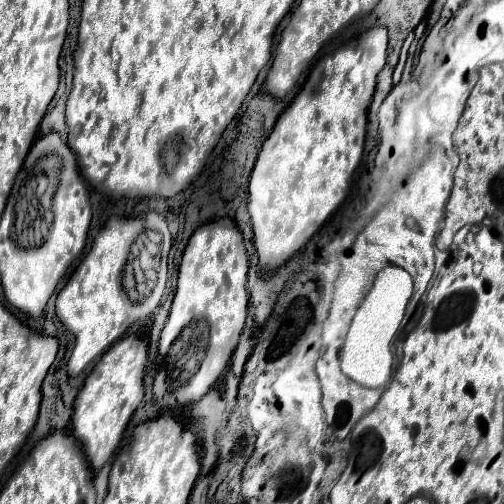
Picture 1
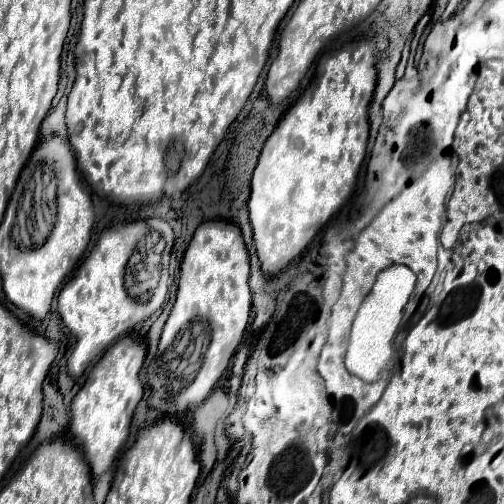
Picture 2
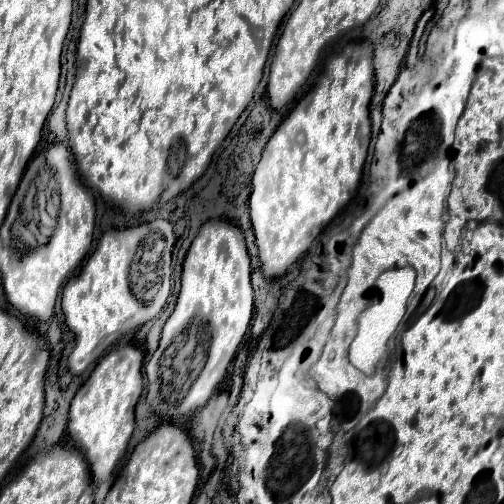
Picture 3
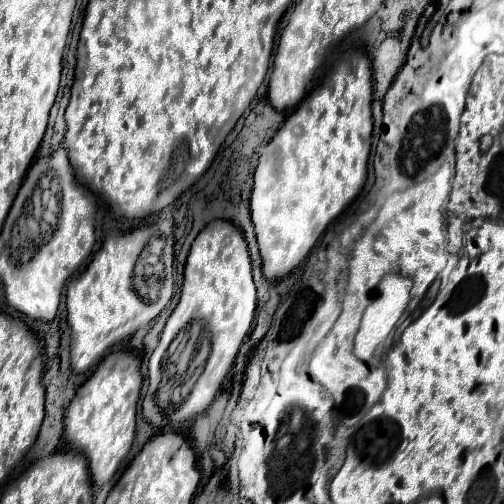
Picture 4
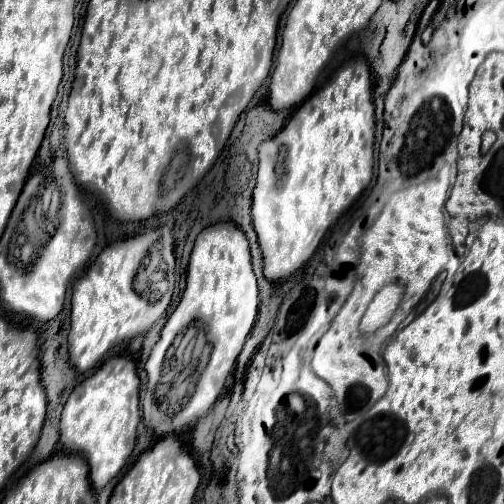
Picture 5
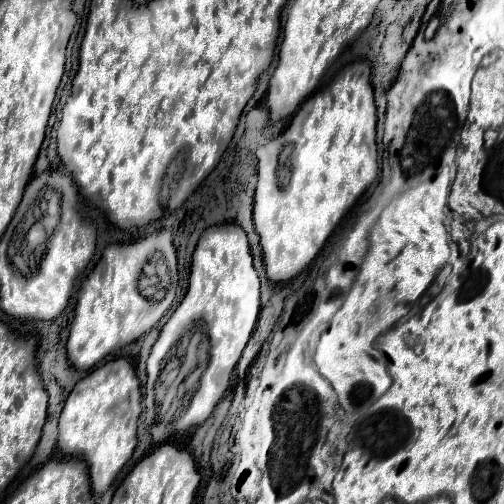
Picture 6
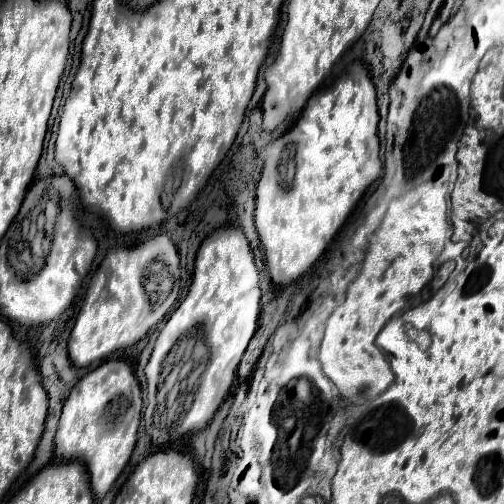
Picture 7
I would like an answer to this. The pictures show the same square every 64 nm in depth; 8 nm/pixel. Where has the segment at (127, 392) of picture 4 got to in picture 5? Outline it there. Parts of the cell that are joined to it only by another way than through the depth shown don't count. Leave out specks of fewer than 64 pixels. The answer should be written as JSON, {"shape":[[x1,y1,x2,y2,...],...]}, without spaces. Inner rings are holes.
{"shape":[[114,356,80,382,64,404,60,442,66,450,82,454,88,460,92,486,96,490,102,490,124,468,136,446,136,426,140,422,138,390,140,380,136,364,124,356]]}

